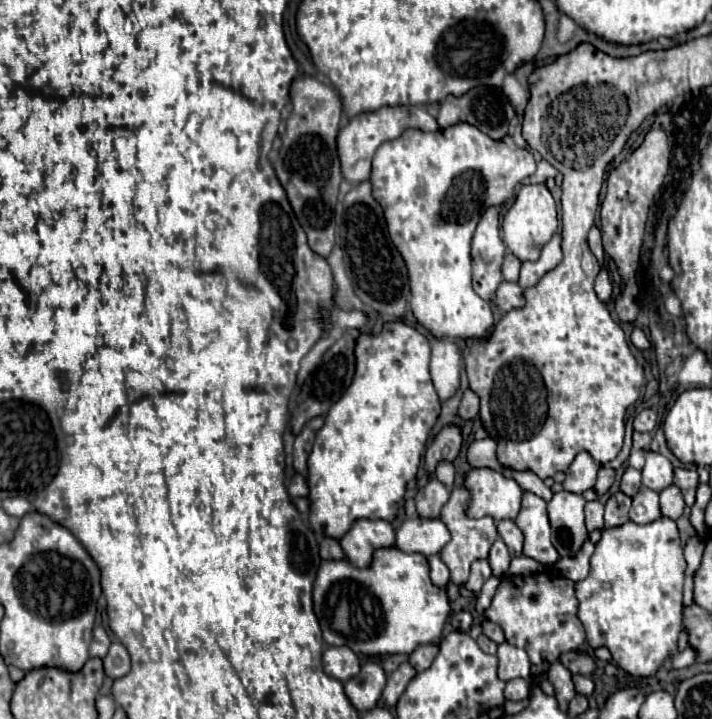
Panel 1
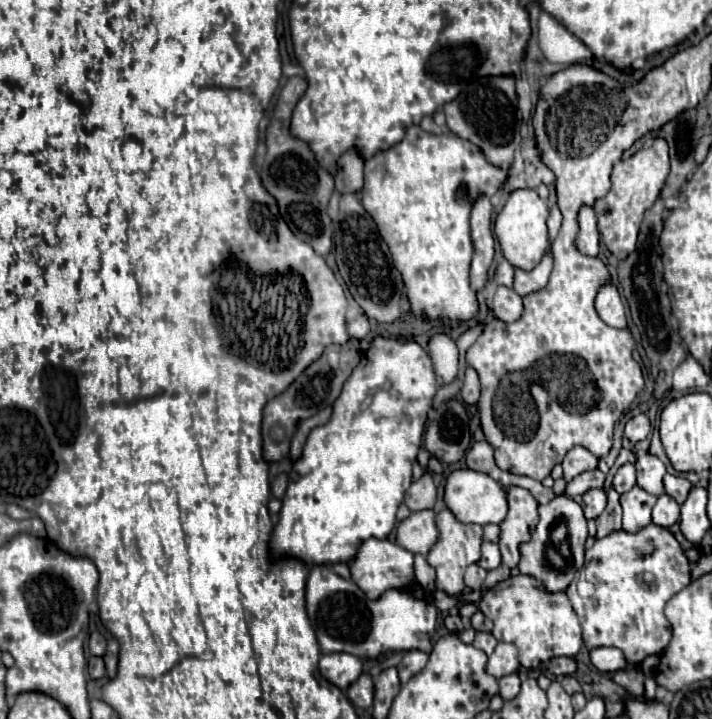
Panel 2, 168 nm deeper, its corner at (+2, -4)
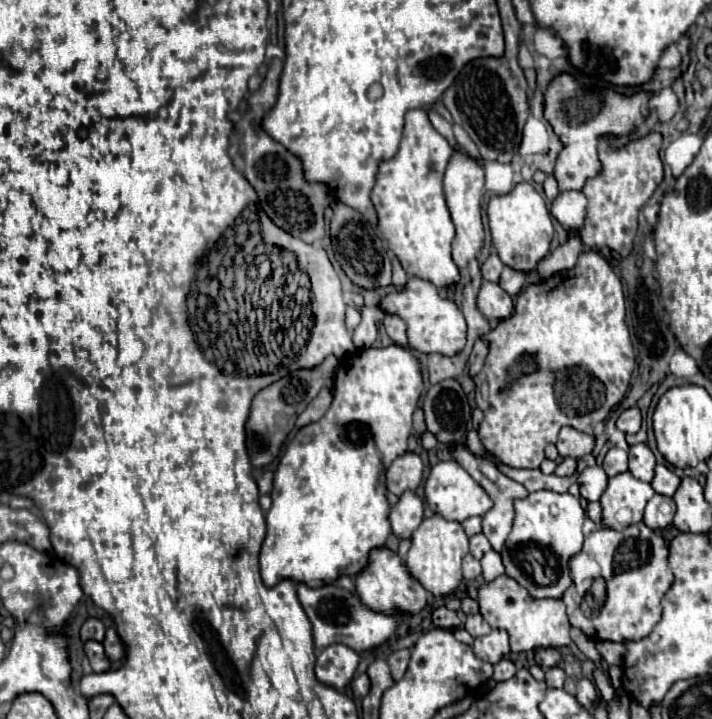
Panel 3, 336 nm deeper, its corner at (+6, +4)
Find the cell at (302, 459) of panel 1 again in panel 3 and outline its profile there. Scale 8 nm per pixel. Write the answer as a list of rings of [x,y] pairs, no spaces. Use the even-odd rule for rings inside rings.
[[[322,389],[322,391],[316,395],[316,399],[306,407],[306,411],[298,415],[298,419],[296,419],[296,429],[304,427],[304,425],[308,425],[308,423],[318,421],[318,419],[326,413],[326,409],[330,407],[330,401],[332,401],[332,389]]]

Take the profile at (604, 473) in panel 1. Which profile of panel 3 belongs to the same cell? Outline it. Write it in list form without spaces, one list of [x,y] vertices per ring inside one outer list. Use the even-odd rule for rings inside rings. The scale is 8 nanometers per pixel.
[[[564,459],[558,467],[556,467],[556,475],[560,475],[560,477],[570,477],[570,475],[574,475],[576,473],[576,467],[578,467],[578,463],[574,461],[574,459]]]

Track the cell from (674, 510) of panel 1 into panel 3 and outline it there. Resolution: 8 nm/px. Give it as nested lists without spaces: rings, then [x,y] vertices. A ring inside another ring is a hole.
[[[656,493],[644,509],[644,523],[652,529],[664,529],[666,525],[672,523],[674,513],[676,513],[674,499]]]

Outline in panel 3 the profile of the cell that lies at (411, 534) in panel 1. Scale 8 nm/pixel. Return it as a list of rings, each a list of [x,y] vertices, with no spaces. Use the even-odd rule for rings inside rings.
[[[406,491],[392,507],[388,519],[392,525],[392,533],[398,539],[410,539],[424,519],[424,501],[416,493]]]

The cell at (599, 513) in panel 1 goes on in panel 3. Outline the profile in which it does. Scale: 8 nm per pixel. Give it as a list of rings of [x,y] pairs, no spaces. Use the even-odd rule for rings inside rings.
[[[596,465],[596,467],[586,467],[578,475],[578,483],[580,483],[580,497],[584,497],[586,501],[600,501],[602,493],[606,491],[608,477],[604,469]]]

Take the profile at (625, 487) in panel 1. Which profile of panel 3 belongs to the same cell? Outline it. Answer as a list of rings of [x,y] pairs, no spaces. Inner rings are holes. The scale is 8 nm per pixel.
[[[612,447],[604,459],[604,465],[602,469],[606,471],[608,477],[614,477],[618,473],[624,473],[628,471],[628,453],[618,449],[618,447]]]

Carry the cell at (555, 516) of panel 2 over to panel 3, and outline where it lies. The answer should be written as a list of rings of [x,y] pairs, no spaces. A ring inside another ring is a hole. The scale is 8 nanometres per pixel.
[[[534,491],[524,499],[516,499],[514,509],[516,509],[514,527],[506,541],[506,547],[500,553],[506,567],[506,575],[514,577],[536,599],[542,597],[560,599],[562,593],[572,583],[568,561],[582,549],[584,541],[582,535],[584,509],[580,507],[580,499],[570,493],[560,495],[552,491]]]

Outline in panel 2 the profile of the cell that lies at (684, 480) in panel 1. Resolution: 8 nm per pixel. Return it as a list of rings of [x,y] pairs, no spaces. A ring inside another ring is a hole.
[[[664,475],[664,493],[670,495],[676,503],[684,503],[688,497],[688,491],[692,489],[692,483],[684,477],[674,477],[674,475]]]

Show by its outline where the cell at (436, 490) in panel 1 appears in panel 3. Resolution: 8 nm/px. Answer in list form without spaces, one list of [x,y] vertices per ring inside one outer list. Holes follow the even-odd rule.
[[[404,453],[386,469],[386,485],[388,491],[402,495],[404,491],[416,491],[422,483],[424,465],[416,453]]]

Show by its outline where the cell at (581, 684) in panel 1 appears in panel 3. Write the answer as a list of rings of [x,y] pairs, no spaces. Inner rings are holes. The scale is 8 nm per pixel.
[[[552,667],[546,671],[546,685],[548,687],[562,687],[566,681],[566,673],[560,667]]]

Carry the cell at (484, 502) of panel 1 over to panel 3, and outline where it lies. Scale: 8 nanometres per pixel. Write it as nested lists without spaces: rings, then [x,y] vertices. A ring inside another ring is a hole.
[[[458,461],[436,463],[430,471],[430,477],[426,479],[424,493],[434,513],[442,515],[448,521],[464,521],[474,515],[486,515],[494,505],[488,493],[470,477],[470,473],[466,473],[466,469],[462,469],[462,465],[458,465]]]

